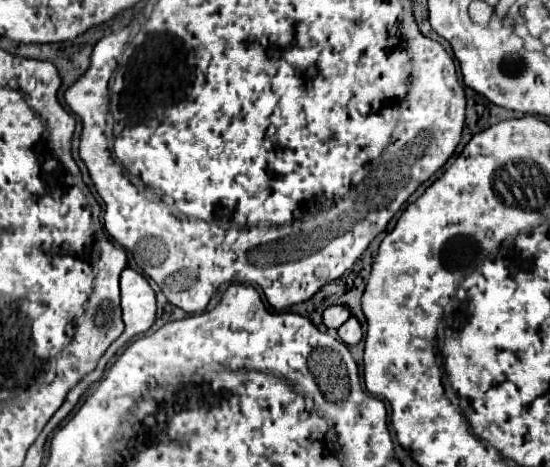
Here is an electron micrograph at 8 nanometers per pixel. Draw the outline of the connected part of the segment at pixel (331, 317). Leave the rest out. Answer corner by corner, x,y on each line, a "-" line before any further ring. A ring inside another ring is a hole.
332,305
332,307
328,307
328,309
324,311
322,321
324,321
324,325
326,325
328,329
338,329
348,317
350,317
350,311
348,311
346,307
342,307
342,305

